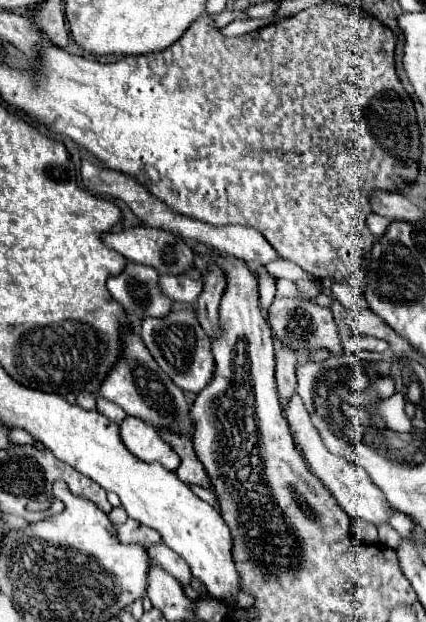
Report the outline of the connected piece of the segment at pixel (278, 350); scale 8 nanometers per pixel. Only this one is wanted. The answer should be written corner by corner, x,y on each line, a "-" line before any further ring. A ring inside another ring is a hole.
275,339
275,379
281,405
287,405
289,397
295,393
297,375
295,375
295,353
291,353
279,339

